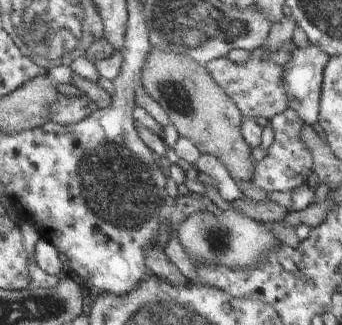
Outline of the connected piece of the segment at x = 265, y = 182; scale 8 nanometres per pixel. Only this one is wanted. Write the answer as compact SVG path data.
M286 107L277 116L268 119L268 123L273 133L273 140L266 149L265 157L256 163L256 186L266 193L269 191L290 192L291 189L306 183L307 173L312 171L311 153L307 151L307 145L303 145L303 141L299 139L299 133L305 127L305 123L299 119L295 109L289 109L289 107Z

